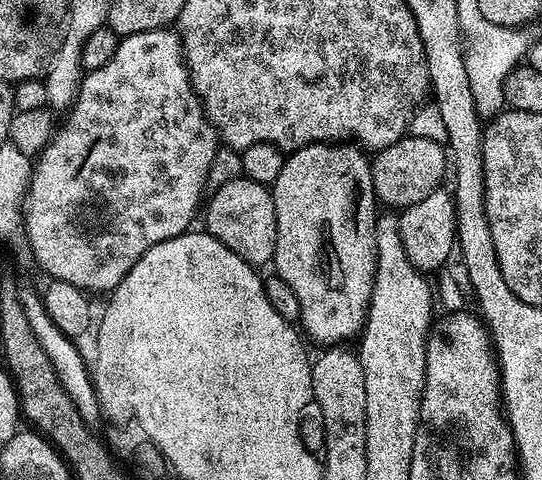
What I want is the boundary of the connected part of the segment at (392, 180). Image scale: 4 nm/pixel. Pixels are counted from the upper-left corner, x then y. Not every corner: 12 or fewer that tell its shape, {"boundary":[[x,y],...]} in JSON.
{"boundary":[[406,135],[371,158],[377,202],[409,209],[441,188],[441,142]]}

